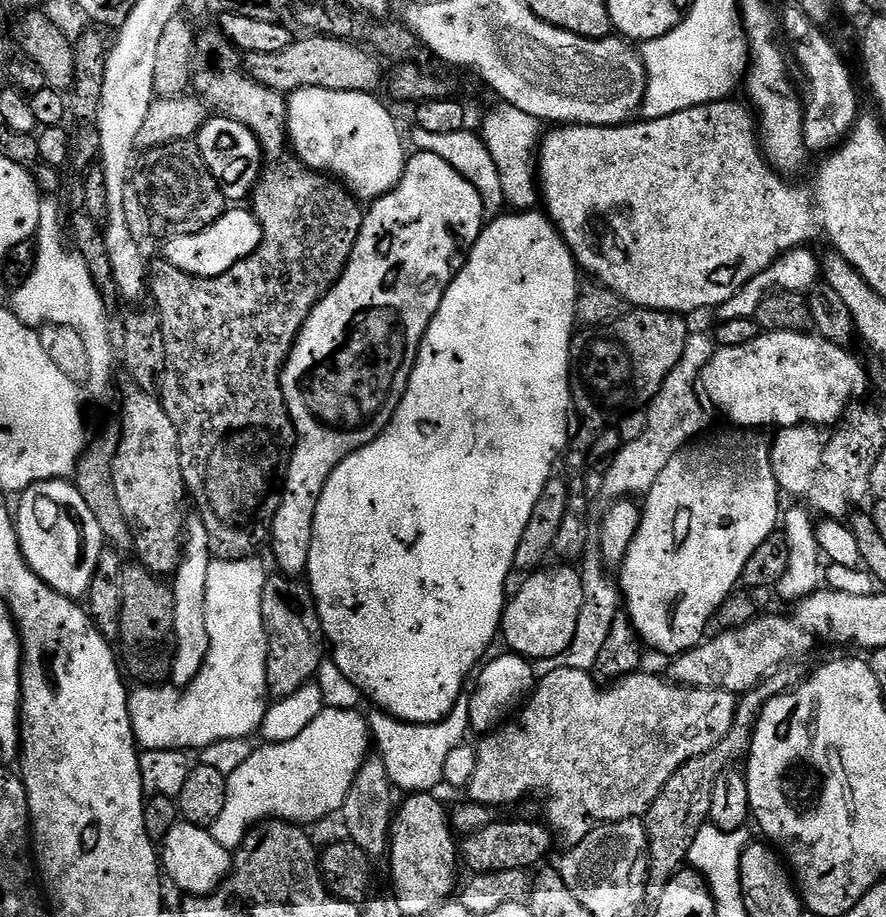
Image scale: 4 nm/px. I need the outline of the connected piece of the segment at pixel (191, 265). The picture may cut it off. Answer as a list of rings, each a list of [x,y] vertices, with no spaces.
[[[232,206],[212,225],[198,234],[170,236],[163,241],[163,259],[191,276],[221,276],[226,274],[240,260],[251,256],[260,247],[264,230],[255,215],[253,217],[244,206]]]

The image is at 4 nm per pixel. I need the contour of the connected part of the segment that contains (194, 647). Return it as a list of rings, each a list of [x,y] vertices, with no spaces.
[[[192,514],[187,517],[186,520],[186,535],[182,541],[182,547],[180,550],[180,562],[179,566],[172,576],[171,590],[172,597],[174,598],[174,626],[172,627],[173,639],[172,639],[172,671],[170,673],[171,683],[178,685],[178,688],[185,688],[192,684],[194,678],[201,672],[201,668],[204,665],[206,654],[209,653],[209,634],[207,633],[206,627],[206,581],[207,575],[209,574],[209,567],[212,564],[214,557],[212,555],[212,539],[210,534],[206,530],[206,526],[200,521],[200,517]]]

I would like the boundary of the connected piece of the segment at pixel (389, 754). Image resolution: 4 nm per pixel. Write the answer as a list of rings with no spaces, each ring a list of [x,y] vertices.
[[[462,694],[458,702],[454,702],[450,714],[446,714],[446,718],[439,720],[437,724],[405,724],[403,720],[393,719],[387,712],[372,712],[366,718],[370,736],[377,753],[386,762],[387,774],[390,776],[393,789],[400,791],[401,788],[401,793],[411,794],[432,792],[436,787],[441,787],[444,784],[446,758],[450,755],[450,750],[465,743],[467,736],[464,735],[469,735],[470,732],[468,696]]]

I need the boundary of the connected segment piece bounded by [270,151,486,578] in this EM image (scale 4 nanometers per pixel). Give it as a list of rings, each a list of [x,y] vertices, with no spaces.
[[[417,151],[413,155],[407,157],[404,175],[401,176],[400,183],[388,191],[385,196],[379,196],[377,200],[371,201],[369,208],[372,209],[365,216],[363,213],[356,233],[356,245],[350,254],[348,265],[344,267],[344,273],[341,274],[338,282],[330,291],[318,301],[312,313],[306,318],[295,344],[292,345],[292,353],[288,356],[288,360],[284,364],[284,370],[280,374],[284,405],[288,408],[288,414],[296,431],[296,443],[292,449],[292,461],[288,464],[282,489],[282,499],[280,505],[276,508],[276,517],[272,523],[270,549],[272,548],[272,556],[276,559],[277,566],[280,567],[277,569],[289,578],[300,578],[307,573],[310,542],[314,530],[314,514],[330,474],[351,452],[355,452],[357,448],[362,448],[372,440],[378,439],[388,429],[388,424],[395,416],[396,408],[404,397],[404,391],[408,385],[412,367],[416,365],[416,356],[420,353],[420,343],[424,340],[426,330],[430,326],[438,306],[442,306],[442,298],[446,294],[446,290],[452,285],[454,273],[461,272],[464,269],[464,263],[468,260],[468,253],[476,244],[476,239],[479,238],[480,233],[484,231],[486,221],[479,190],[468,184],[462,174],[458,174],[453,166],[444,162],[438,155],[421,151]]]

